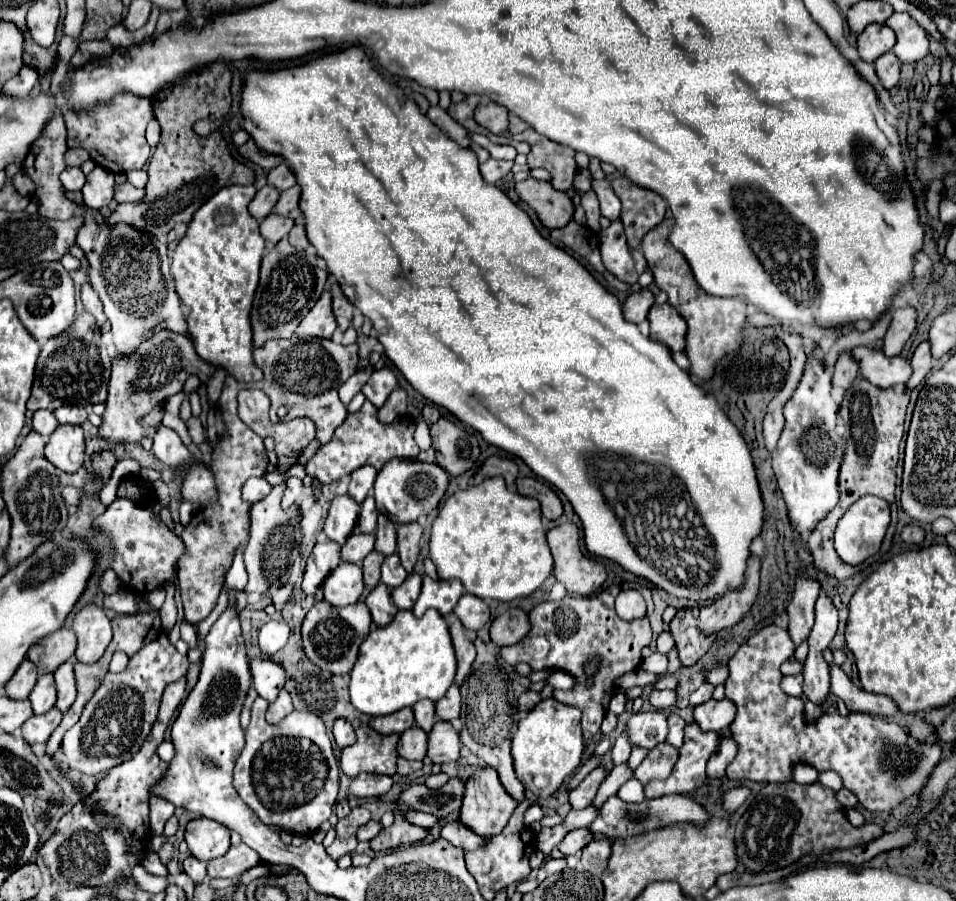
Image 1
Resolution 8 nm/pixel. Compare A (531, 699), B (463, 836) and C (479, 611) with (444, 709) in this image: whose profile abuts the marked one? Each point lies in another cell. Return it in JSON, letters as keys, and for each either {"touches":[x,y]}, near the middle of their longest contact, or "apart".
{"A":"apart","B":"apart","C":"apart"}

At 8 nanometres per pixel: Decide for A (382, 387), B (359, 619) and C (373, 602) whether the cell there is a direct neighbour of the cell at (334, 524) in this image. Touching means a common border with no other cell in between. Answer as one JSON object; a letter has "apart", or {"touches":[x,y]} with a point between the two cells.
{"A":"apart","B":"apart","C":"apart"}

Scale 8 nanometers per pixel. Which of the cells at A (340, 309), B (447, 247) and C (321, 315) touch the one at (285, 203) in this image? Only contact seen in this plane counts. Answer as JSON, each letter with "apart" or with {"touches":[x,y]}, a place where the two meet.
{"A":"apart","B":{"touches":[300,198]},"C":"apart"}

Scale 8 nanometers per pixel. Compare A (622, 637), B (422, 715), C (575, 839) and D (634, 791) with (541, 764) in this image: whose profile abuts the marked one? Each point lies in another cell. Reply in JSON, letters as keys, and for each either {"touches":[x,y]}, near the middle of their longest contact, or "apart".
{"A":{"touches":[580,715]},"B":"apart","C":"apart","D":"apart"}

